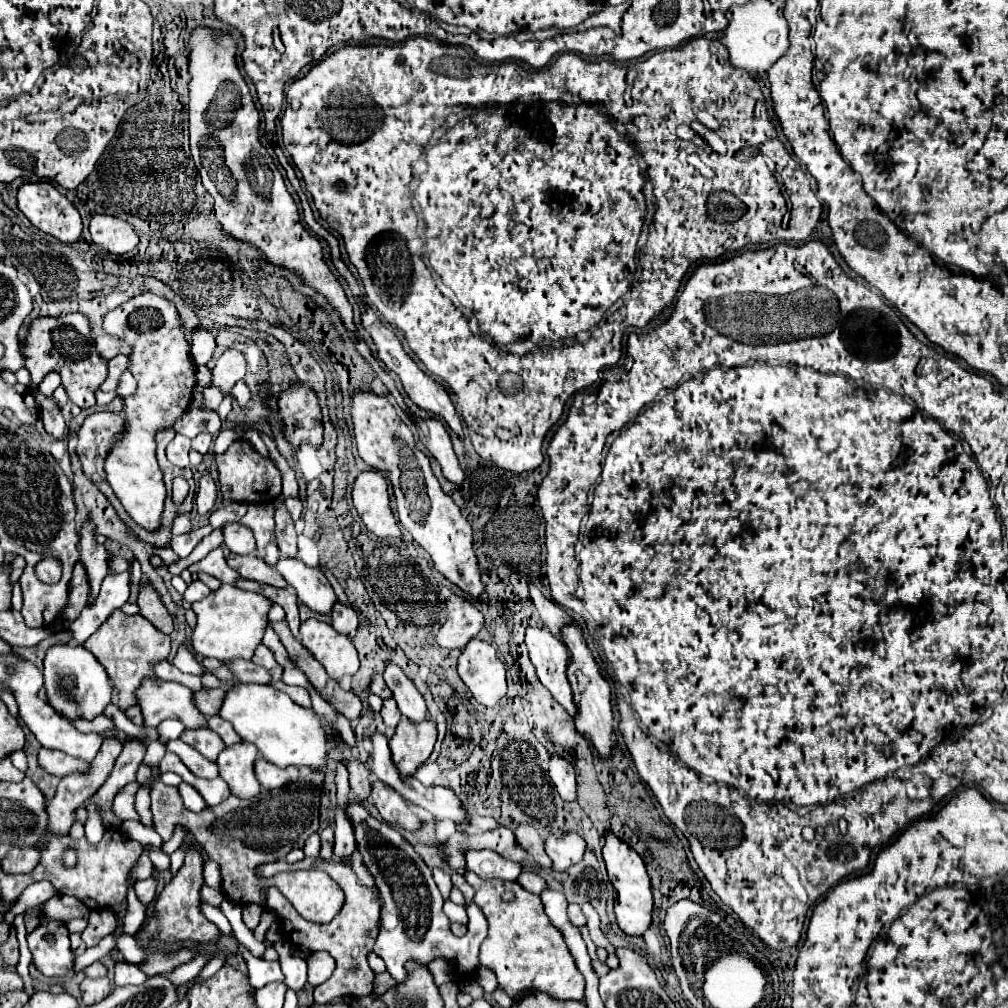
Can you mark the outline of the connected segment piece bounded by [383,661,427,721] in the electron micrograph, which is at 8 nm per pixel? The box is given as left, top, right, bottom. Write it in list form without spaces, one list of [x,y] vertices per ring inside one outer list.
[[[393,661],[385,663],[385,671],[383,671],[385,683],[393,693],[393,699],[397,701],[399,711],[411,719],[411,721],[421,721],[427,717],[427,707],[425,701],[421,697],[421,693],[417,691],[417,687],[413,685],[413,681],[401,671],[399,665],[395,665]]]

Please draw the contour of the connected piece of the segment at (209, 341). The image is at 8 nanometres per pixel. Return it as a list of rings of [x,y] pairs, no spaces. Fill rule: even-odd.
[[[195,327],[191,331],[191,357],[195,365],[205,365],[213,357],[215,349],[217,349],[217,341],[213,331],[205,327]]]

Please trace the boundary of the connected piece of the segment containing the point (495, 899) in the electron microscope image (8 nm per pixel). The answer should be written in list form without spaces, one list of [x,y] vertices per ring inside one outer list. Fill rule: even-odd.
[[[469,869],[465,871],[465,879],[469,885],[473,885],[475,903],[489,923],[489,935],[481,945],[479,961],[497,975],[497,981],[505,993],[515,999],[527,991],[541,989],[555,999],[581,999],[585,979],[581,977],[581,971],[577,969],[563,935],[549,923],[541,897],[525,891],[517,881],[481,879]],[[505,891],[513,891],[515,899],[505,903],[501,899]]]

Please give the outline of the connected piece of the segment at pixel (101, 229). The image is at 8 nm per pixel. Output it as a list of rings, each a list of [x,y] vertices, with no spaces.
[[[95,215],[89,221],[89,231],[93,243],[115,255],[129,253],[139,243],[139,237],[133,227],[111,215]]]

